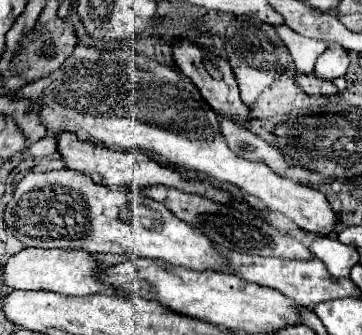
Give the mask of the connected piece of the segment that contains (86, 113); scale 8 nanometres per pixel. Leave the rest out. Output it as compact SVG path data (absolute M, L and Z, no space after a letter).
M78 42L74 52L68 56L68 60L58 68L56 72L48 74L46 78L40 78L20 92L16 96L28 96L30 100L40 100L40 118L48 126L47 134L55 135L58 132L74 132L86 134L90 142L106 148L116 148L116 150L142 150L142 152L156 152L168 162L192 170L196 174L220 180L220 182L230 182L238 186L242 192L248 192L250 196L256 196L262 200L270 210L276 210L284 216L288 216L298 228L310 232L310 234L322 234L322 236L332 236L342 230L338 226L338 218L326 200L326 196L314 188L308 188L304 184L280 178L274 174L266 164L256 164L248 162L240 156L236 156L222 140L220 136L220 122L216 118L216 112L206 104L206 100L200 96L196 84L186 78L182 72L176 68L164 66L142 52L134 48L116 48L116 50L106 50L106 48L92 48L84 42Z

